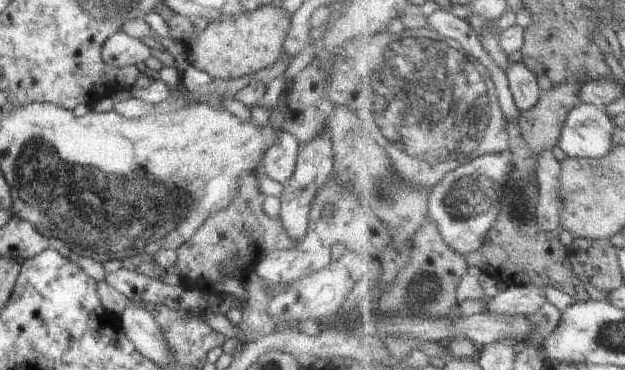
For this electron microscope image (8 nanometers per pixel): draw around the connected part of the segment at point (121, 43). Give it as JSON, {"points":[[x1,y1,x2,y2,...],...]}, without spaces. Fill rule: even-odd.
{"points":[[116,31,102,43,100,56,104,64,115,68,139,66,149,55,150,48,136,38]]}

